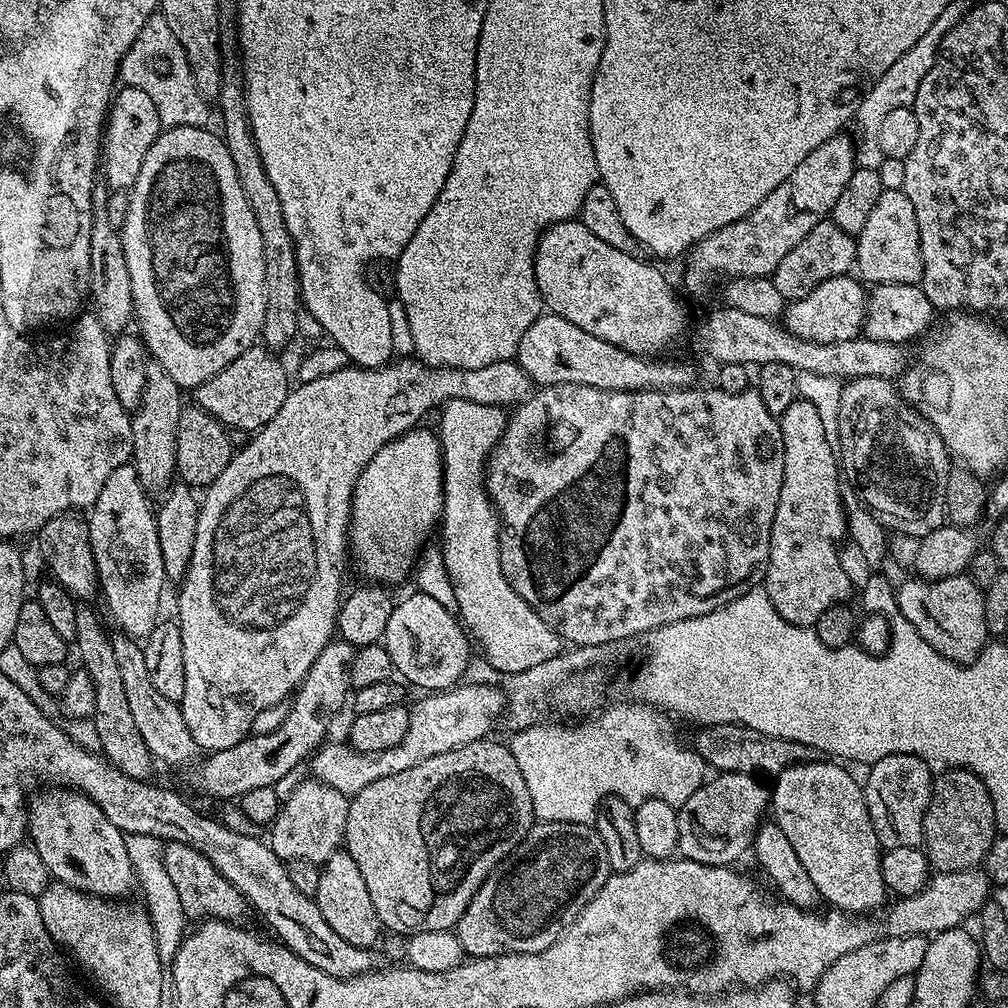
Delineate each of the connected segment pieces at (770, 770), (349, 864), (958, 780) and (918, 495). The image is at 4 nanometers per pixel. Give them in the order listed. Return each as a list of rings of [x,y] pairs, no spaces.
[[[714,724],[701,727],[697,732],[700,733],[690,741],[690,747],[708,763],[709,769],[717,773],[761,774],[760,772],[765,772],[769,778],[775,778],[782,770],[795,764],[807,764],[808,761],[817,759],[818,756],[816,749],[802,742],[774,738],[770,734],[762,734],[758,730],[750,730],[739,724]]]
[[[339,850],[330,854],[330,858],[320,865],[318,894],[314,899],[318,910],[322,910],[322,918],[326,918],[334,934],[350,942],[350,946],[372,948],[381,939],[382,925],[374,910],[374,902],[366,891],[362,873],[358,871],[358,866],[348,851]]]
[[[948,768],[933,779],[922,847],[929,865],[936,872],[957,872],[977,867],[997,835],[994,802],[978,774],[969,768]]]
[[[858,378],[857,380],[849,380],[844,384],[842,403],[838,405],[838,463],[842,469],[842,476],[846,481],[847,487],[860,497],[861,504],[863,504],[872,515],[878,518],[878,522],[884,524],[885,529],[891,530],[893,533],[895,533],[894,531],[901,532],[904,536],[919,538],[930,534],[934,530],[945,527],[946,517],[944,514],[944,503],[946,502],[946,478],[954,466],[953,461],[950,459],[949,450],[942,442],[938,430],[934,430],[932,423],[929,422],[922,413],[916,411],[916,409],[904,401],[904,397],[900,394],[899,387],[897,387],[892,380],[883,380],[882,378]]]

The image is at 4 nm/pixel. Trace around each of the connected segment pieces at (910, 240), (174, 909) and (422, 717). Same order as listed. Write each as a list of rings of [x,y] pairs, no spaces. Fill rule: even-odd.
[[[884,189],[867,218],[866,226],[862,226],[855,237],[854,268],[865,285],[920,283],[922,250],[918,238],[918,214],[914,214],[914,206],[902,190]]]
[[[127,833],[126,854],[130,854],[130,866],[134,866],[136,871],[136,882],[138,892],[144,895],[142,907],[148,913],[156,945],[161,957],[171,958],[176,955],[178,946],[182,943],[186,935],[186,917],[182,910],[182,901],[178,898],[178,889],[174,887],[174,882],[170,874],[166,874],[166,862],[164,861],[164,844],[157,836],[150,834]]]
[[[464,682],[447,690],[421,696],[424,697],[416,705],[411,705],[410,726],[406,730],[406,738],[402,738],[398,746],[390,746],[390,750],[381,752],[359,752],[347,742],[328,742],[312,753],[311,775],[343,796],[354,797],[366,790],[370,782],[378,782],[378,778],[386,778],[401,770],[408,770],[410,766],[418,766],[418,762],[426,762],[426,758],[434,758],[434,754],[446,754],[446,750],[485,739],[491,733],[488,731],[492,723],[496,724],[501,719],[501,713],[506,707],[505,695],[499,687],[473,682]]]

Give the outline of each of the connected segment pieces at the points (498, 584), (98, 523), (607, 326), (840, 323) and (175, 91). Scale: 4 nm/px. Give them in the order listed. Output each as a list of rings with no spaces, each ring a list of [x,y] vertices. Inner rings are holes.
[[[450,400],[440,414],[438,439],[444,459],[442,553],[457,599],[459,619],[478,648],[480,643],[479,651],[487,660],[491,656],[545,656],[553,660],[562,652],[560,635],[538,618],[534,609],[506,582],[506,574],[502,574],[500,517],[486,487],[486,465],[504,432],[505,409],[482,406],[482,402]]]
[[[129,462],[118,466],[118,470],[114,470],[114,474],[106,478],[106,486],[102,486],[102,494],[98,494],[87,517],[99,595],[102,600],[104,596],[104,608],[108,611],[109,618],[120,627],[117,629],[123,635],[133,638],[147,638],[151,634],[152,627],[158,622],[156,611],[160,608],[160,595],[164,592],[164,584],[166,585],[162,546],[158,546],[156,514],[153,505],[148,505],[148,500],[149,493],[145,492],[136,468]]]
[[[579,219],[563,220],[544,231],[536,247],[534,274],[543,307],[551,315],[566,318],[566,322],[582,326],[586,334],[594,334],[594,338],[602,338],[635,356],[655,357],[684,332],[688,312],[676,297],[671,282],[644,258],[622,254],[622,250],[614,250],[614,246],[602,242],[602,238],[594,238]]]
[[[845,274],[826,278],[826,282],[814,286],[806,298],[791,301],[785,307],[782,324],[793,335],[810,342],[846,342],[861,335],[867,310],[865,285],[855,275]]]
[[[159,12],[147,20],[146,25],[139,31],[134,46],[123,56],[119,79],[125,87],[143,90],[153,99],[163,129],[186,125],[203,128],[211,123],[211,105],[204,96],[197,94],[186,52],[175,37],[174,30],[167,25],[166,18]]]

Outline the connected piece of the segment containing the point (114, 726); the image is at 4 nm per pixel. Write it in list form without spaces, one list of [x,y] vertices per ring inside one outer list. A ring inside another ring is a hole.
[[[92,606],[77,607],[76,613],[78,626],[74,648],[75,651],[76,648],[80,651],[79,663],[90,674],[90,682],[94,682],[94,723],[96,723],[96,736],[100,739],[99,751],[108,763],[122,770],[122,774],[132,776],[135,780],[151,781],[154,759],[142,740],[133,715],[130,714],[125,687],[122,686],[121,672],[118,671],[109,633],[104,633],[104,628],[96,618],[96,612]]]

